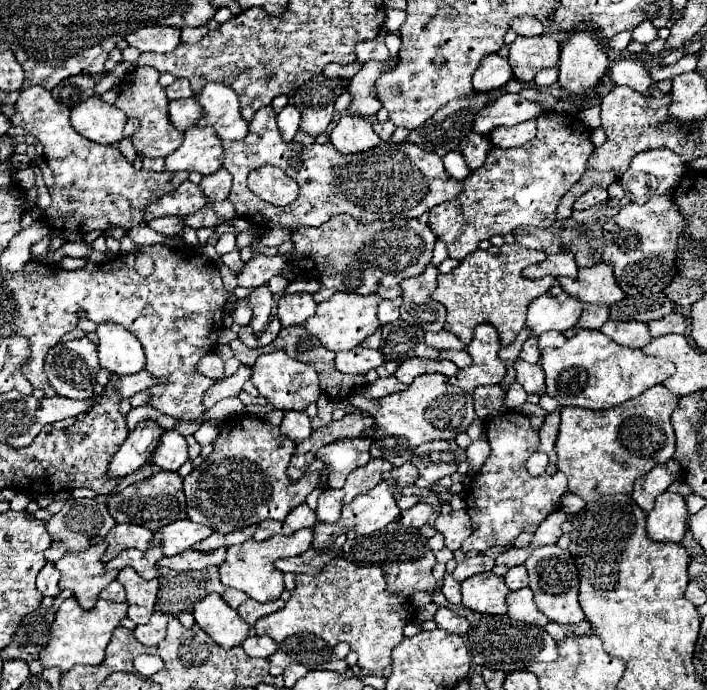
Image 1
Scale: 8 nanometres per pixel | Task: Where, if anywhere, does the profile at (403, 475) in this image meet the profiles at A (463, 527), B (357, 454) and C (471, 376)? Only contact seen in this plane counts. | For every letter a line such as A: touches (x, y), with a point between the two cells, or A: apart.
A: apart
B: apart
C: apart

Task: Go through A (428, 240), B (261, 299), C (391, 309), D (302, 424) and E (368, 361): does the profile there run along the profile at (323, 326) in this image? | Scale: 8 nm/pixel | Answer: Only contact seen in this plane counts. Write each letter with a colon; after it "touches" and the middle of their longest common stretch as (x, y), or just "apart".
A: touches (352, 292)
B: apart
C: touches (377, 314)
D: apart
E: touches (348, 350)

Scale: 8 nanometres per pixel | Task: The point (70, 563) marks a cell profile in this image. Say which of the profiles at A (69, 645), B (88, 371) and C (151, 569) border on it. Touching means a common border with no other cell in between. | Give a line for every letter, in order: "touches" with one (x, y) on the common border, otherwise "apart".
A: touches (82, 607)
B: apart
C: touches (110, 569)

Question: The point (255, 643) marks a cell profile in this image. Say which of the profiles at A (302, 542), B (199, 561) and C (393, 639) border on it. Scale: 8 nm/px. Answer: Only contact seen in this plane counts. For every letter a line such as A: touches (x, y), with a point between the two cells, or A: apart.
A: apart
B: apart
C: touches (269, 636)

